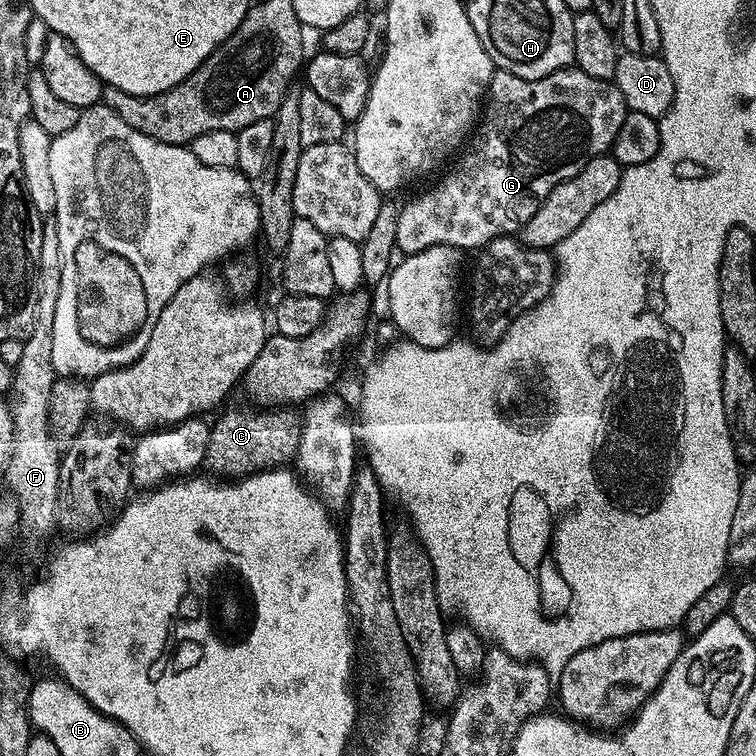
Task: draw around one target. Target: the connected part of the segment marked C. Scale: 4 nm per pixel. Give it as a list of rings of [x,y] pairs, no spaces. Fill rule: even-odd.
[[[284,406],[263,410],[247,407],[228,408],[212,424],[204,464],[213,477],[243,478],[253,472],[267,472],[287,465],[295,457],[300,441],[301,417]]]

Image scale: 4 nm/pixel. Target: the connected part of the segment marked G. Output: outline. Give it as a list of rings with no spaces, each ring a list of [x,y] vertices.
[[[575,66],[537,80],[493,71],[482,104],[482,115],[466,147],[459,153],[460,161],[429,192],[414,197],[397,214],[394,244],[405,254],[425,252],[434,246],[479,250],[499,236],[519,233],[524,224],[534,218],[540,201],[547,198],[554,186],[574,178],[584,169],[586,162],[611,149],[628,111],[630,109],[624,104],[615,83],[594,78]]]

